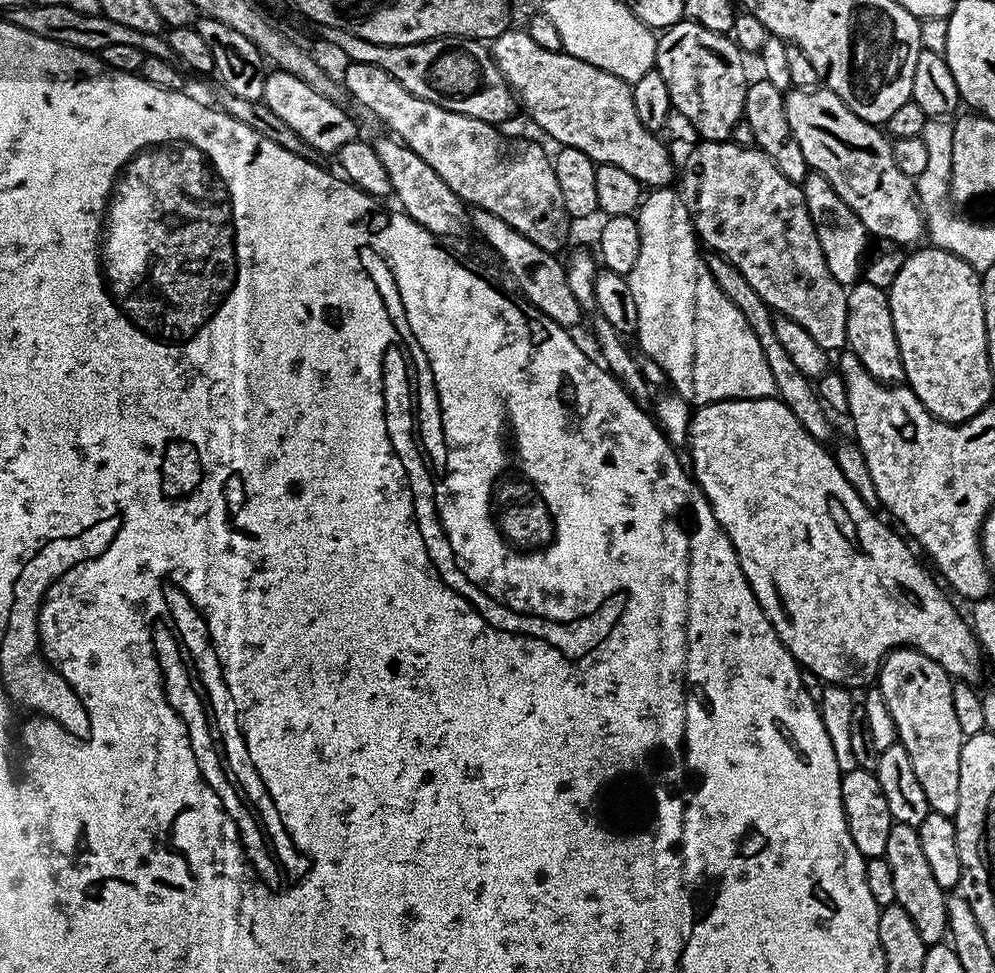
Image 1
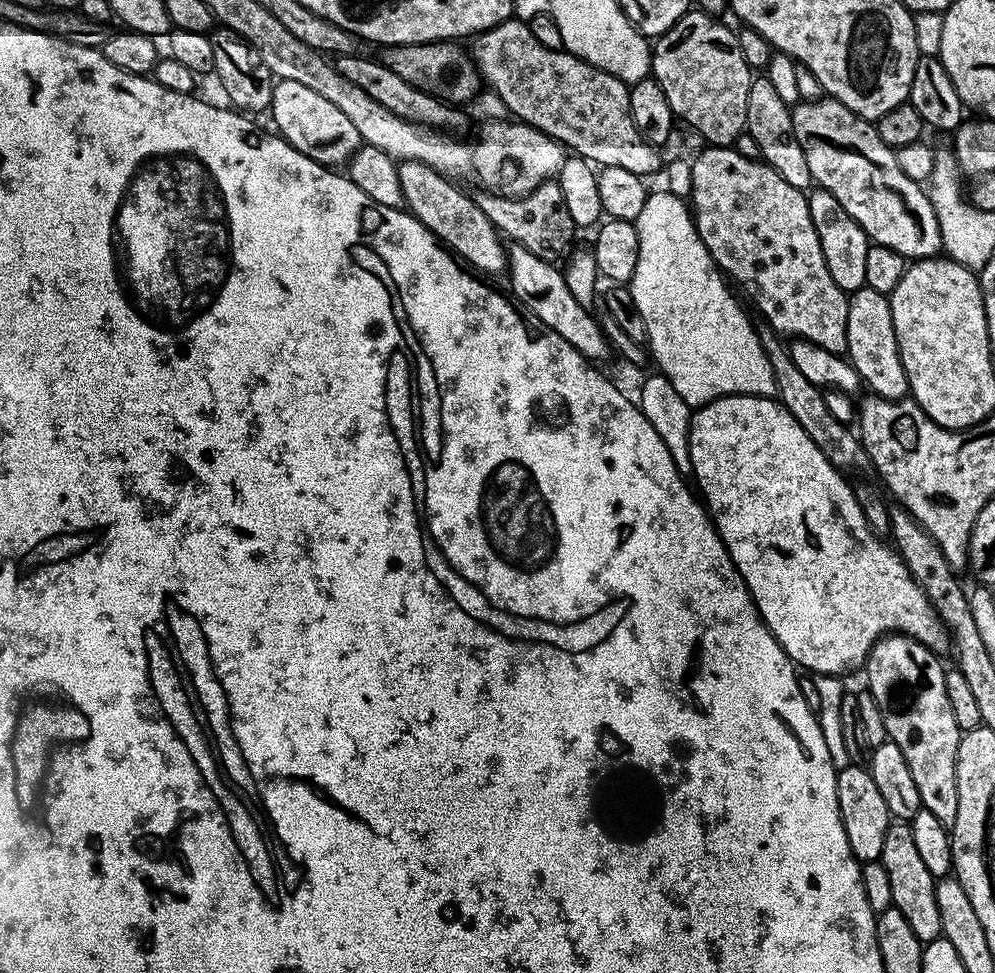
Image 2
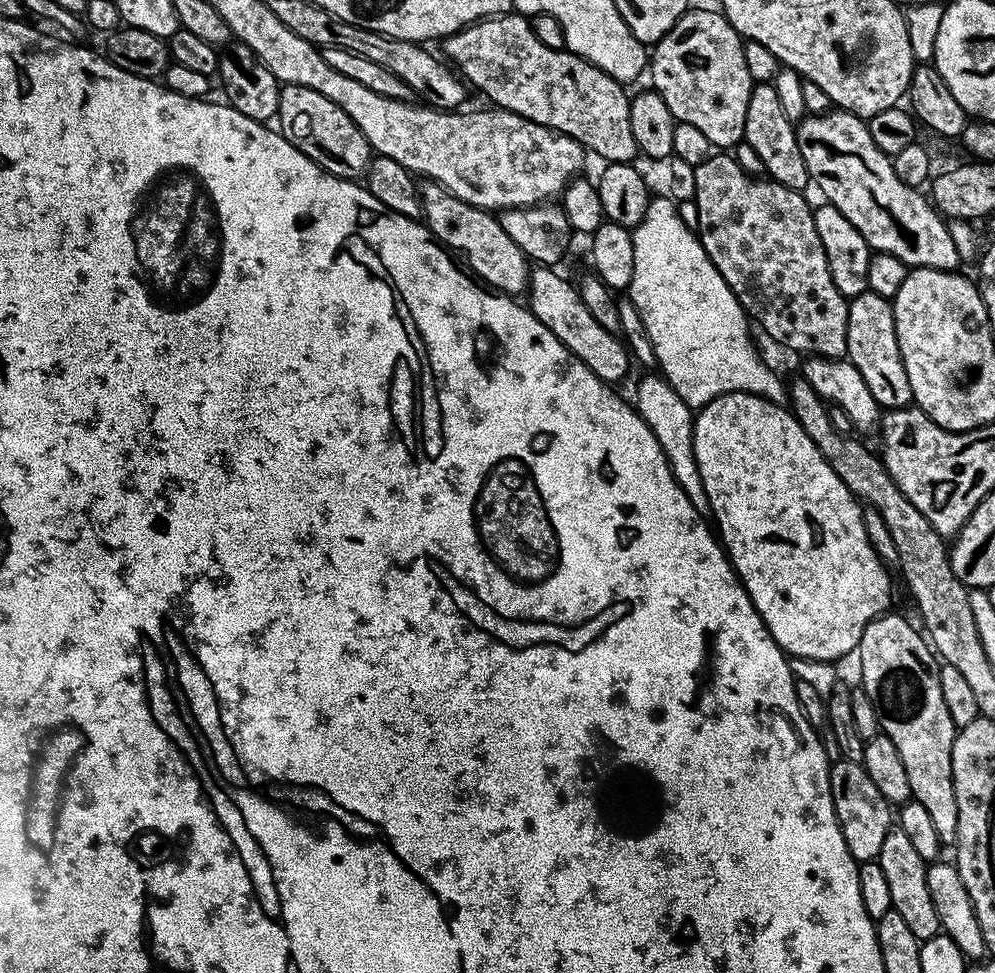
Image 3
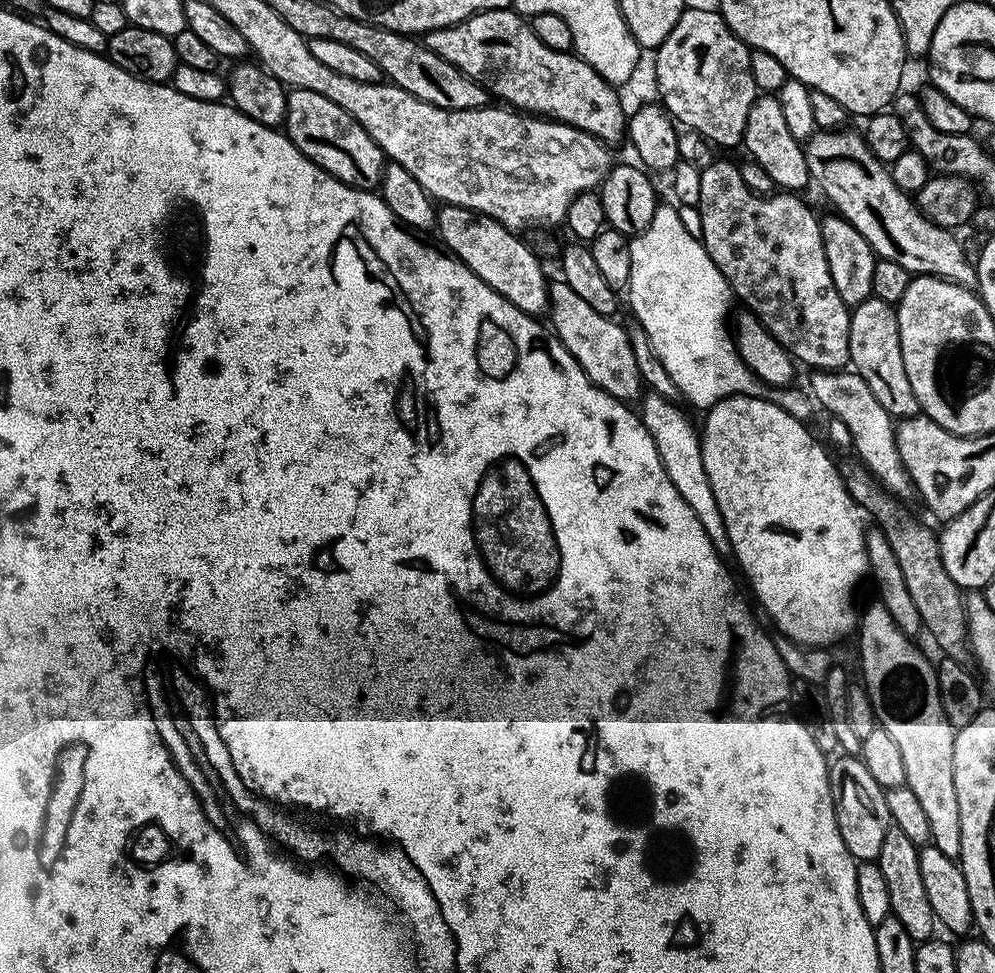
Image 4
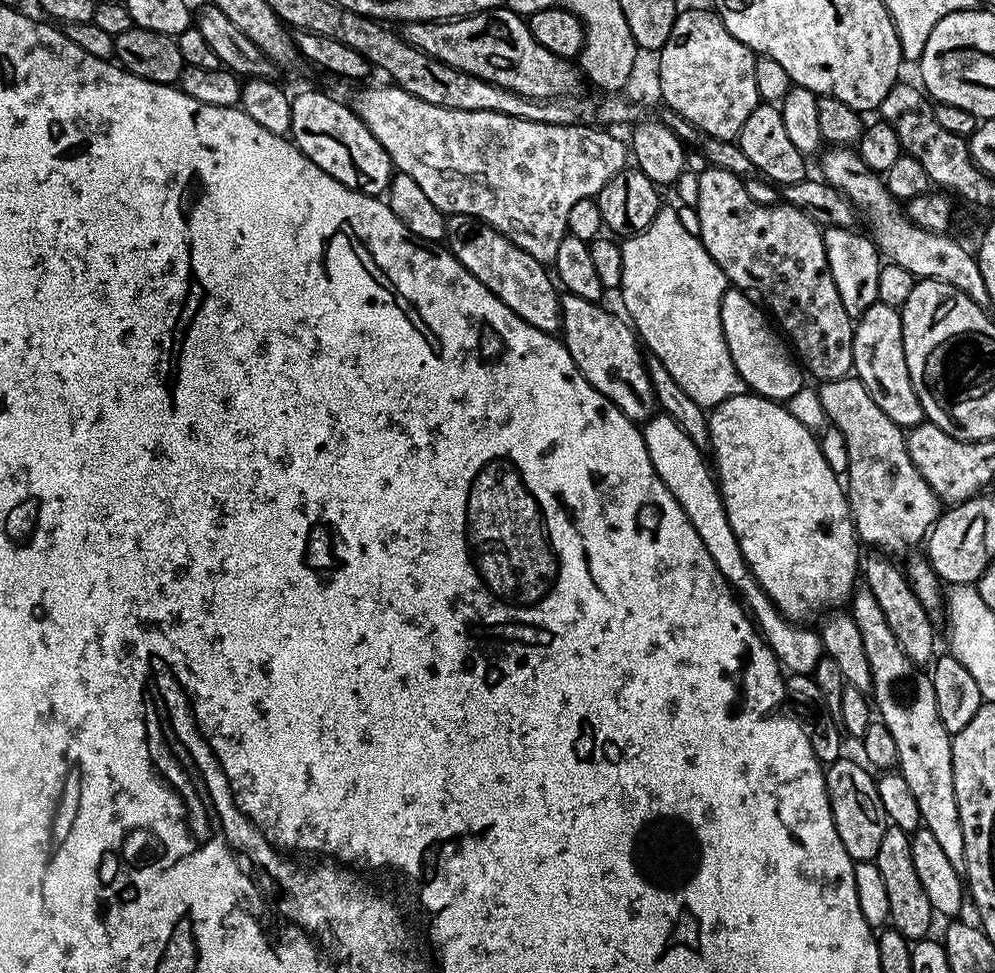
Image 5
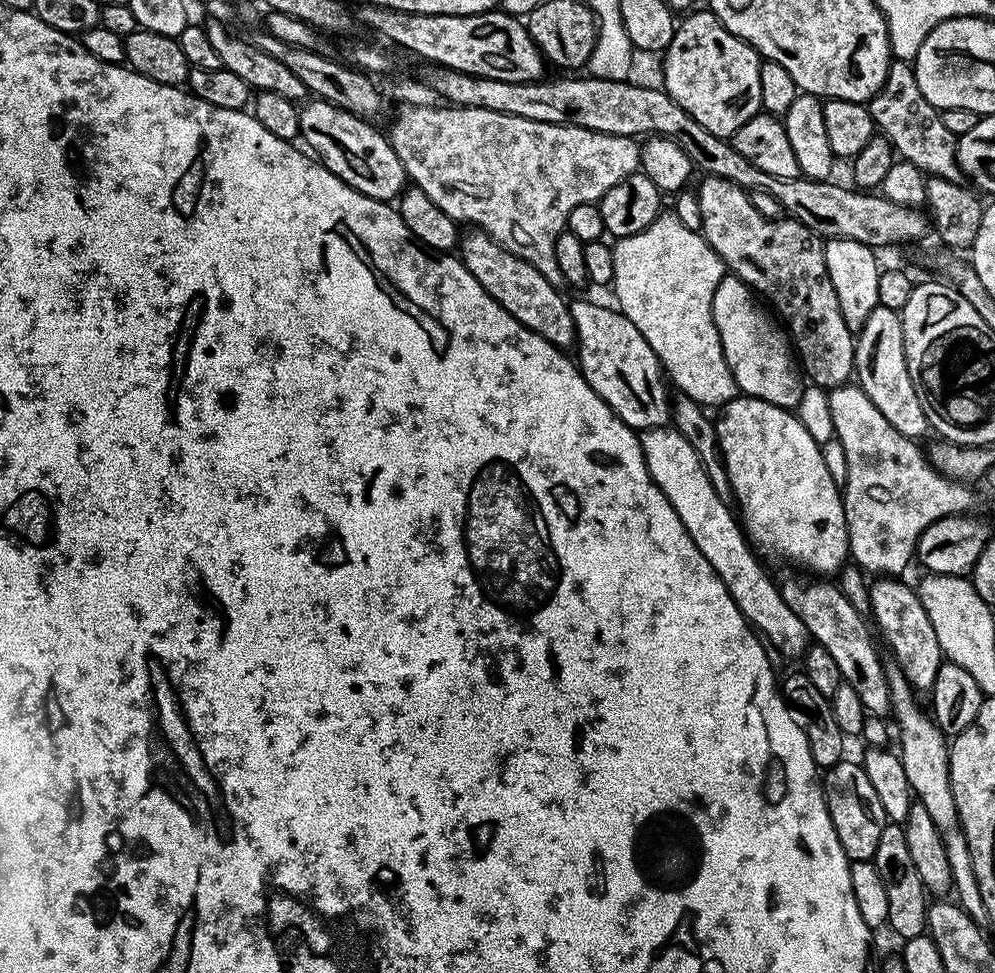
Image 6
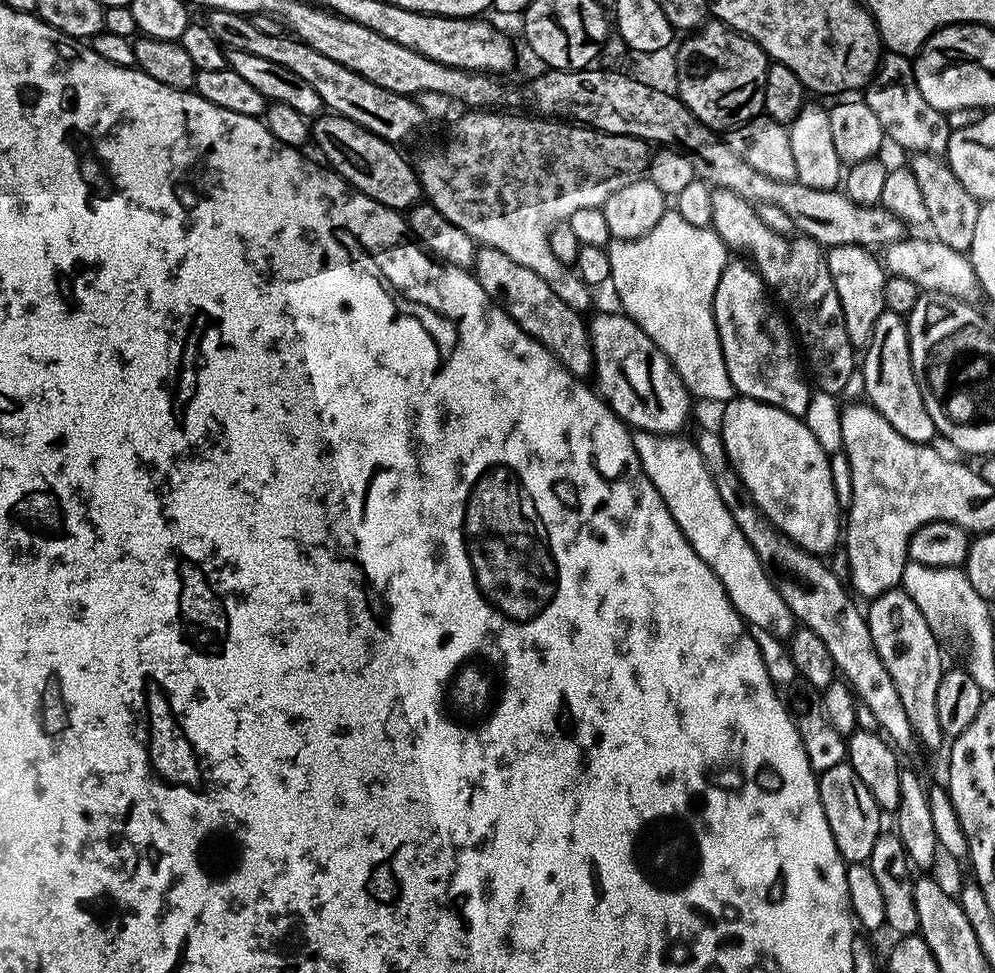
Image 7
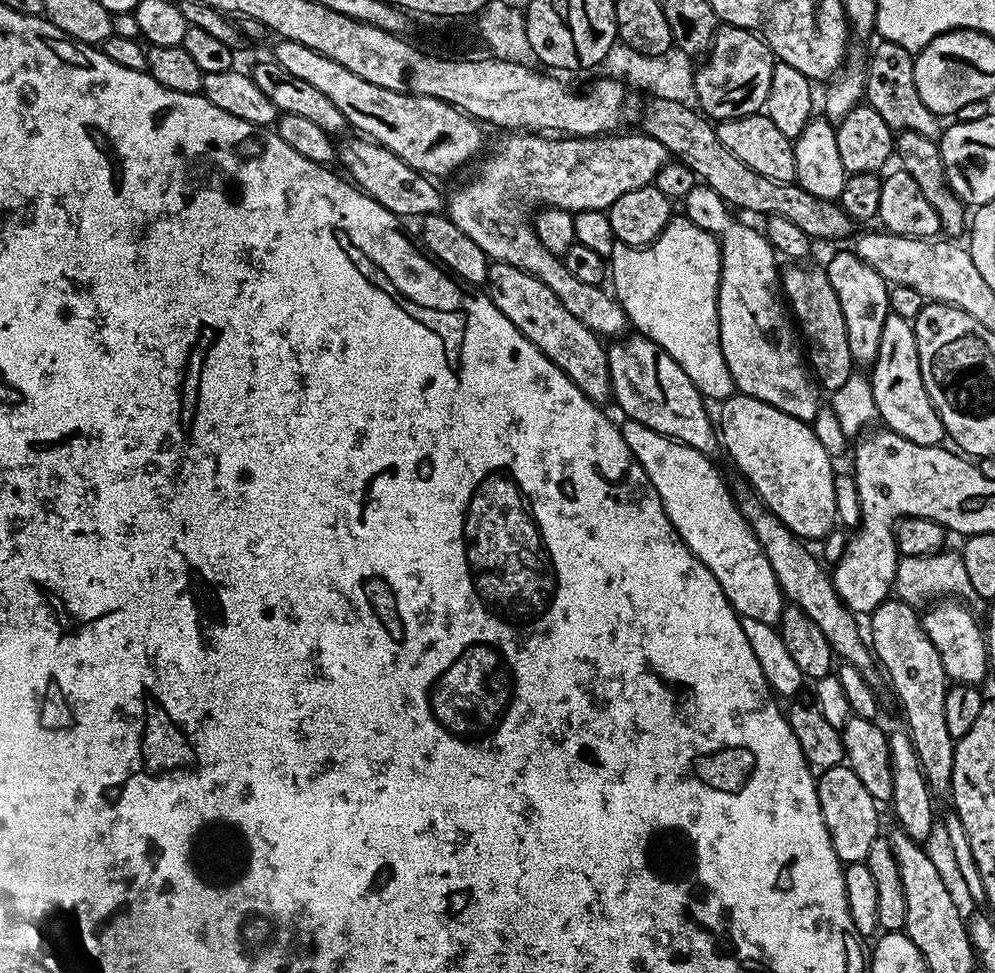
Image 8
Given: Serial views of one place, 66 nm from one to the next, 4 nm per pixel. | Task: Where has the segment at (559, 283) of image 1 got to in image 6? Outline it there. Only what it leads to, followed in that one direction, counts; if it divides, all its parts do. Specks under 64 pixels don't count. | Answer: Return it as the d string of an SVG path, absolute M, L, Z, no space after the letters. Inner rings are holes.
M573 299L570 307L576 327L576 344L580 348L578 367L586 382L590 382L592 389L630 427L637 430L665 427L670 420L666 373L638 326L615 307L607 308L592 300Z

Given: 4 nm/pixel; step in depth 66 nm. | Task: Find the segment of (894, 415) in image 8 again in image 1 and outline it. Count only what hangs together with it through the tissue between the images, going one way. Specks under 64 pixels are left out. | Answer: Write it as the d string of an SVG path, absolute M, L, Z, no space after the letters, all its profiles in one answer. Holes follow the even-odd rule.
M857 282L847 289L848 331L847 347L860 360L875 380L883 384L899 385L904 380L904 367L900 357L898 338L894 334L894 318L890 310L888 293L867 282Z

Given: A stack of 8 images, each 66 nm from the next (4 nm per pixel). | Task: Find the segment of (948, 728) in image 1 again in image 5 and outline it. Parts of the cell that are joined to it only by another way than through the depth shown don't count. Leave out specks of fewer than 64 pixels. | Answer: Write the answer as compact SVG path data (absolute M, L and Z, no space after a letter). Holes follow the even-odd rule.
M860 586L850 597L850 615L852 621L860 627L862 646L866 646L866 662L870 662L872 675L871 699L879 719L890 730L894 738L894 746L898 746L898 771L906 778L910 791L914 793L914 802L918 802L920 823L934 834L934 839L942 845L946 858L958 873L964 872L966 858L966 842L962 838L962 822L958 818L958 798L954 794L954 766L952 765L952 736L939 720L938 702L935 701L932 677L927 671L921 670L898 646L890 626L886 622L886 614L882 614L878 601L870 590Z

